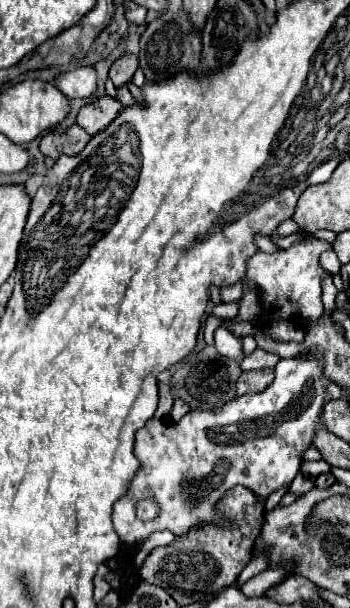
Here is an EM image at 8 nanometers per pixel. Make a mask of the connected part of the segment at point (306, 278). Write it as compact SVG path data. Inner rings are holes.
M308 240L308 242L298 242L290 246L288 250L278 250L274 254L264 254L256 252L248 264L248 274L246 278L256 282L260 288L260 294L268 300L270 304L269 312L262 312L262 315L272 314L272 320L298 320L298 322L310 322L314 318L322 316L322 280L328 276L328 270L320 266L320 256L322 252L332 250L330 242L324 240ZM274 306L280 306L279 311Z

